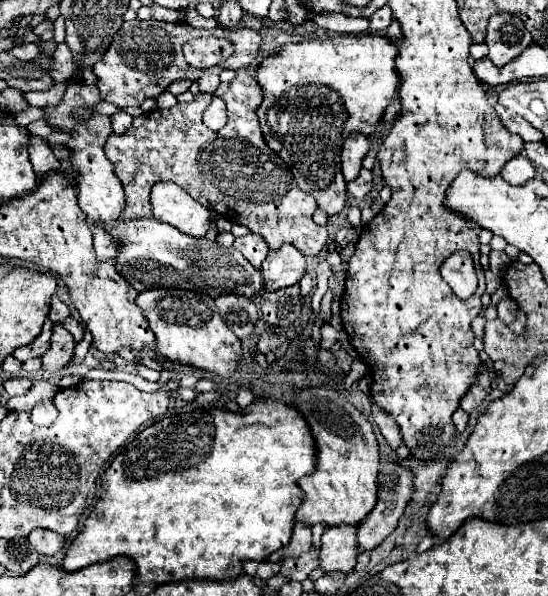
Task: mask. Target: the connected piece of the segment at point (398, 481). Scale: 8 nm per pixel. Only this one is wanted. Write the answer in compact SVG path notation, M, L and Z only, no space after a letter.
M383 449L381 453L381 469L379 469L379 501L373 509L373 513L369 513L369 517L361 523L361 529L357 529L357 549L359 553L365 553L365 551L373 551L375 547L381 545L381 541L391 535L397 527L397 521L403 513L403 509L407 507L409 499L411 499L411 493L413 493L413 473L397 463L393 463L395 457L393 457L393 451L391 449Z

